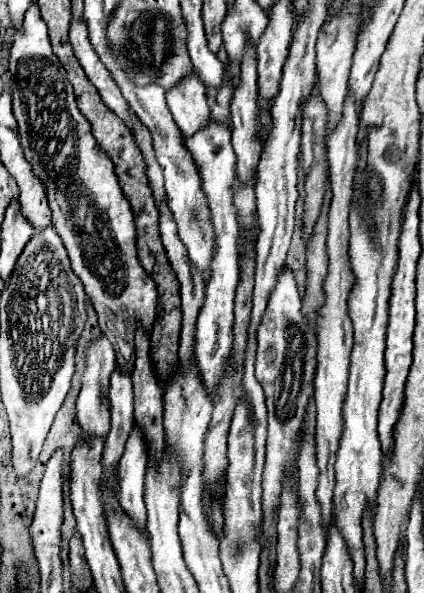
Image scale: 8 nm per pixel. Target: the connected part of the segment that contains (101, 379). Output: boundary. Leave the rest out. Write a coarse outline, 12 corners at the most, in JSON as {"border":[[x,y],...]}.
{"border":[[108,338],[86,356],[76,400],[86,440],[108,434],[108,380],[116,368]]}

